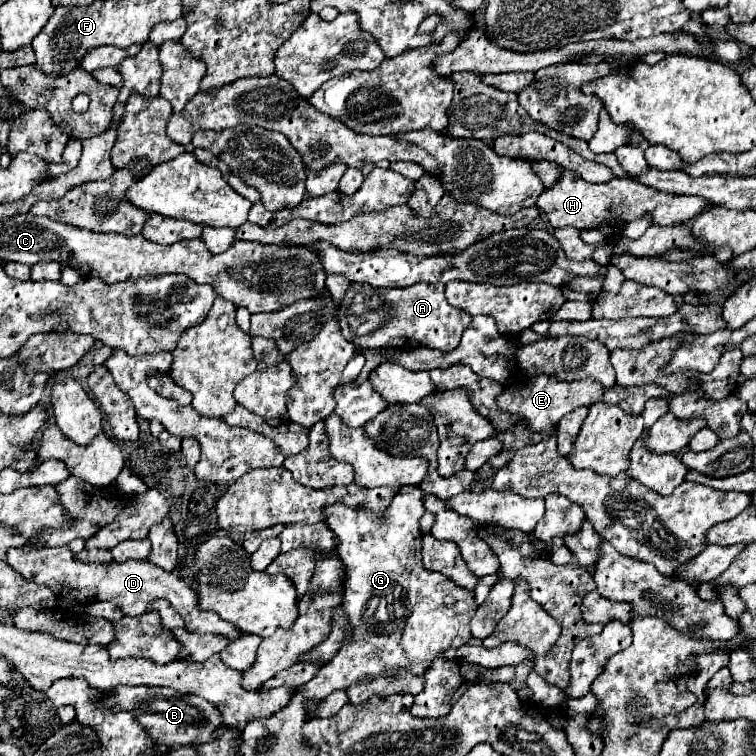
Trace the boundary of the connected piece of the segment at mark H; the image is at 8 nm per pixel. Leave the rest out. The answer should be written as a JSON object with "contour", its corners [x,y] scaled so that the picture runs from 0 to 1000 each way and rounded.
{"contour":[[[745,225],[734,246],[721,249],[713,257],[710,272],[716,275],[718,283],[724,283],[726,296],[731,302],[758,299],[763,304],[784,304],[806,291],[835,294],[853,283],[864,283],[864,294],[874,299],[911,294],[927,283],[927,278],[933,275],[933,265],[925,259],[896,259],[896,257],[872,254],[835,235],[827,235],[827,238],[808,235],[800,243],[784,243],[784,241],[774,241],[769,233],[758,230],[755,225]]]}

